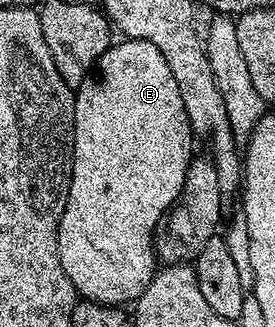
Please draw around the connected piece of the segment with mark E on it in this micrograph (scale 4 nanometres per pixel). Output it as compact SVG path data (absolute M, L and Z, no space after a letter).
M124 38L119 42L108 47L107 52L100 57L85 82L75 91L75 144L71 162L71 184L69 185L69 197L65 201L65 213L61 213L57 245L61 257L61 269L65 269L65 277L69 277L76 292L84 300L108 305L131 305L141 297L141 293L145 293L149 281L157 270L153 238L155 226L167 214L169 208L175 204L175 198L185 185L187 166L190 165L193 158L193 150L191 151L193 132L189 125L189 117L185 113L185 101L181 101L181 89L177 89L177 80L173 78L173 69L169 69L169 61L165 61L161 49L157 49L157 45L153 45L149 41L140 39Z

